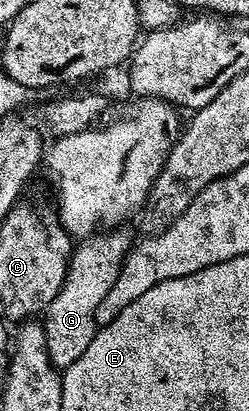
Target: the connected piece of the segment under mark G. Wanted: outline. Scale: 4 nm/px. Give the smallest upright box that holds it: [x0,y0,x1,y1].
[43,227,131,371]

